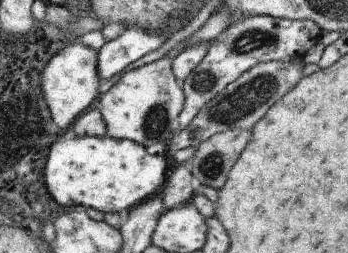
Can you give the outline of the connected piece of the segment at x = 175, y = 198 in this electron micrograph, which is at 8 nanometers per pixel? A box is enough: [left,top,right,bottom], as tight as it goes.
[161,164,197,211]

